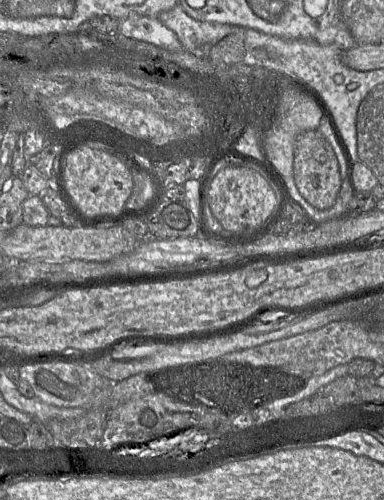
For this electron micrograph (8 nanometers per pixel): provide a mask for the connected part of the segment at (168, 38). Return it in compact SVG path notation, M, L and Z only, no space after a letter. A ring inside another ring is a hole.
M129 16L119 21L121 36L151 43L171 51L183 48L178 36L163 25L157 17Z

